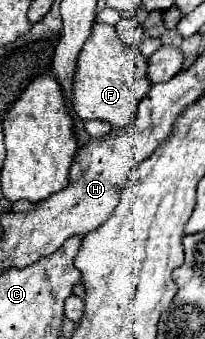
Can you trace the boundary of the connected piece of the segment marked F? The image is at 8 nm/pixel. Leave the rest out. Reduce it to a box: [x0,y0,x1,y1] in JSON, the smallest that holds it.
[74,23,150,129]

